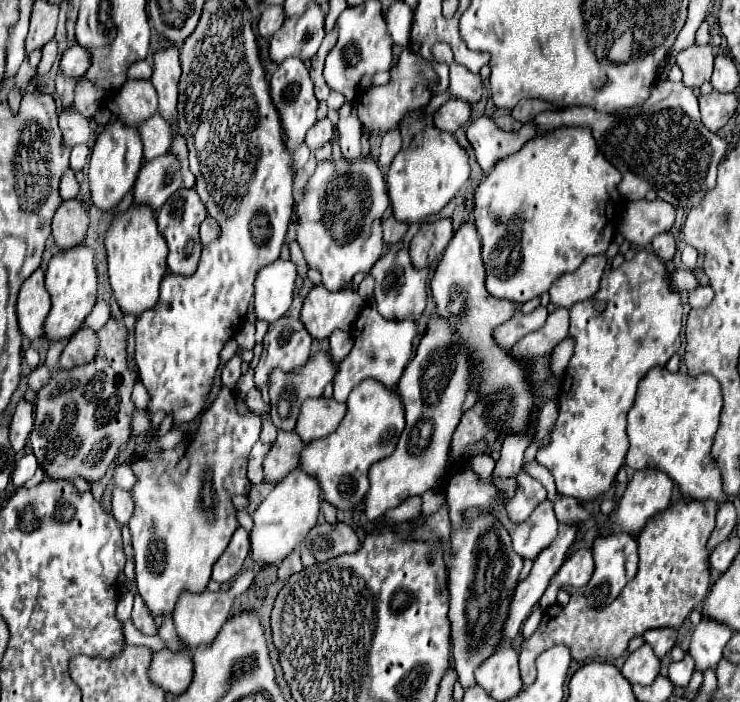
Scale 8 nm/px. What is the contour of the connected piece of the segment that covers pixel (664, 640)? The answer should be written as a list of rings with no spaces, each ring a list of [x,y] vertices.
[[[651,629],[651,631],[643,633],[643,639],[647,645],[651,645],[653,653],[659,659],[663,659],[675,647],[677,631],[675,629]]]

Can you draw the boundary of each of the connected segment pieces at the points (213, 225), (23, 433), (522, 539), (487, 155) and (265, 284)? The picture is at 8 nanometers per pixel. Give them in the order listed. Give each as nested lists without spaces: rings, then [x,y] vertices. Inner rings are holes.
[[[205,217],[205,221],[201,223],[201,243],[209,245],[211,241],[215,241],[221,235],[221,229],[217,225],[217,221],[213,221],[213,217]]]
[[[21,399],[17,403],[17,409],[11,417],[11,425],[9,425],[9,441],[11,441],[11,447],[15,451],[21,451],[27,443],[27,437],[31,433],[31,427],[33,427],[33,405],[25,399]]]
[[[543,501],[533,511],[529,521],[521,524],[514,524],[510,521],[506,506],[502,503],[495,505],[493,515],[509,531],[513,539],[513,549],[523,559],[535,559],[547,545],[551,545],[551,541],[557,535],[557,519],[555,519],[551,501]]]
[[[479,117],[467,127],[467,139],[475,149],[477,163],[489,171],[499,159],[517,153],[527,139],[539,133],[537,125],[523,125],[519,131],[501,131],[489,117]]]
[[[273,261],[265,265],[255,277],[253,307],[257,319],[269,323],[283,317],[291,305],[291,291],[295,283],[295,265],[291,261]]]

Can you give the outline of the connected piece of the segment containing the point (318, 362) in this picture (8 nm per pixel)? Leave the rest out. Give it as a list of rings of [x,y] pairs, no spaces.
[[[327,351],[315,353],[305,363],[305,369],[291,371],[291,373],[283,373],[279,369],[273,369],[269,375],[269,397],[271,397],[271,421],[273,421],[273,425],[279,431],[293,431],[297,417],[299,417],[299,411],[301,411],[301,403],[309,397],[321,397],[325,385],[333,381],[335,371],[337,371],[337,363],[331,359],[331,355]]]

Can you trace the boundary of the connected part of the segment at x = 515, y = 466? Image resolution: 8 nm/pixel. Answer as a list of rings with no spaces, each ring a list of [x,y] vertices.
[[[509,435],[509,439],[503,441],[501,459],[495,463],[493,477],[517,479],[523,467],[523,453],[529,447],[527,439],[531,439],[531,435]]]

